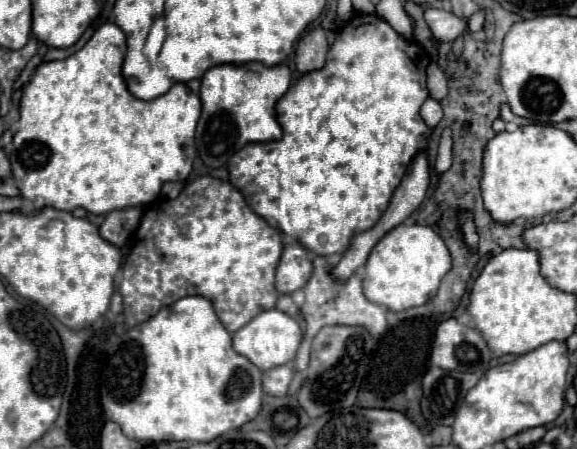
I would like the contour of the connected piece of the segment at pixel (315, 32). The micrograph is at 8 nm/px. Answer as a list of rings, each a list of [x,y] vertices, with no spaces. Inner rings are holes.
[[[313,28],[309,30],[297,44],[295,50],[295,66],[301,74],[319,70],[325,66],[325,56],[327,56],[329,44],[325,38],[323,28]]]

